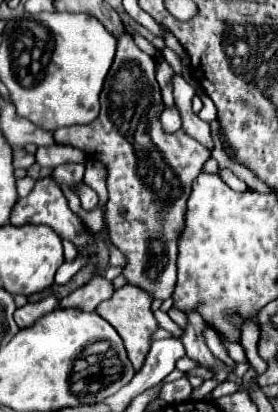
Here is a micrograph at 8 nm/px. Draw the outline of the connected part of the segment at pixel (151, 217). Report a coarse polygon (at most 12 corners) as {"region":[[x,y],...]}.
{"region":[[133,36],[95,122],[53,132],[107,168],[123,276],[167,300],[191,182],[211,156],[157,120]]}

